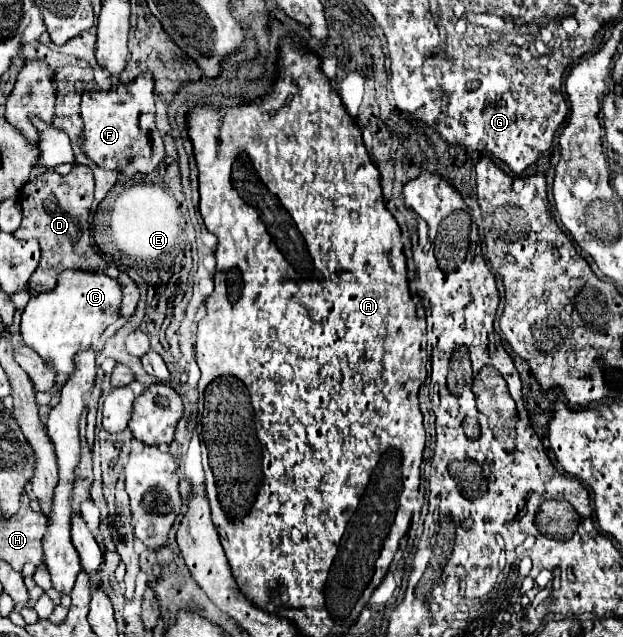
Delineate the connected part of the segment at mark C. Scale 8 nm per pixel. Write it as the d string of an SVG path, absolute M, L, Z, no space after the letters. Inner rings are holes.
M63 270L53 290L35 294L29 300L21 318L21 338L41 358L51 360L57 374L71 374L75 368L75 354L87 350L93 338L103 334L109 316L119 314L121 296L119 282L103 272Z

